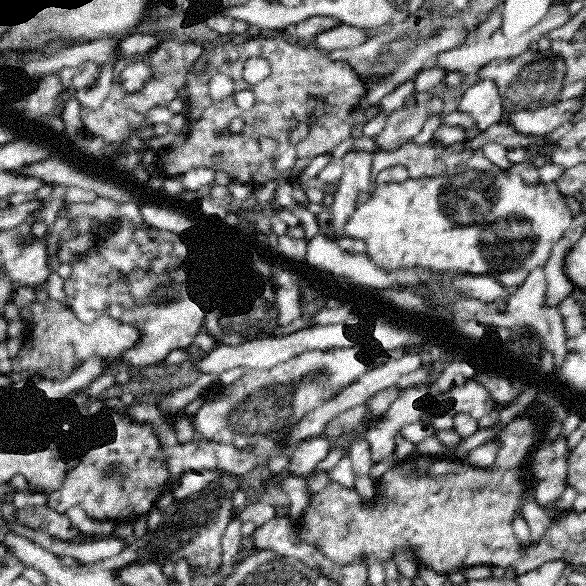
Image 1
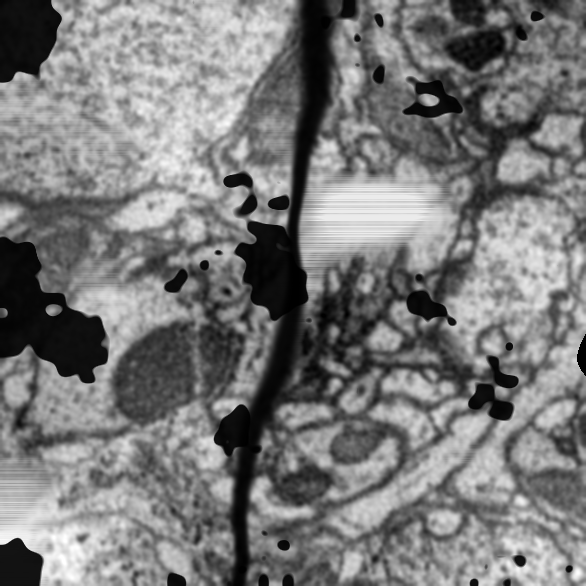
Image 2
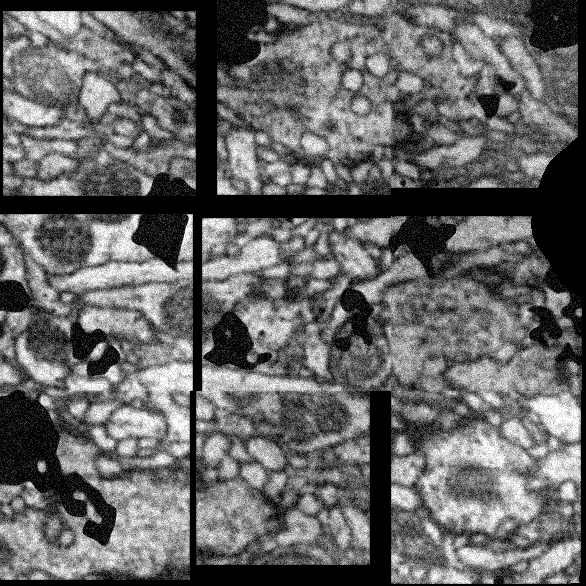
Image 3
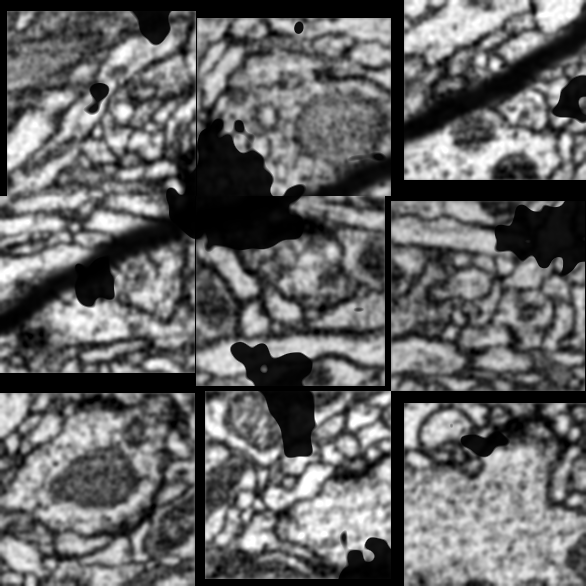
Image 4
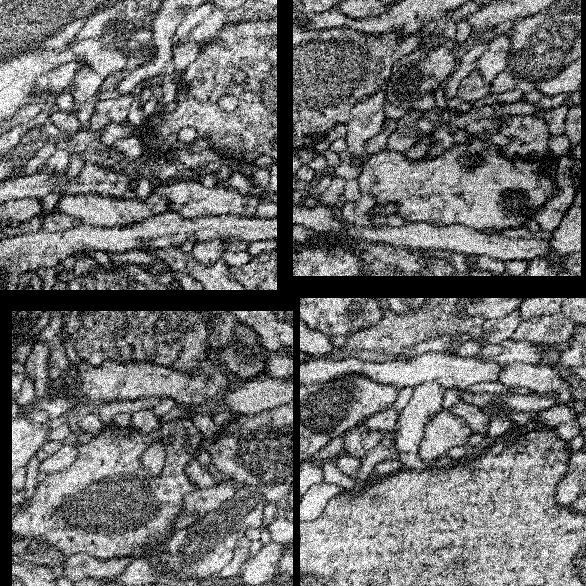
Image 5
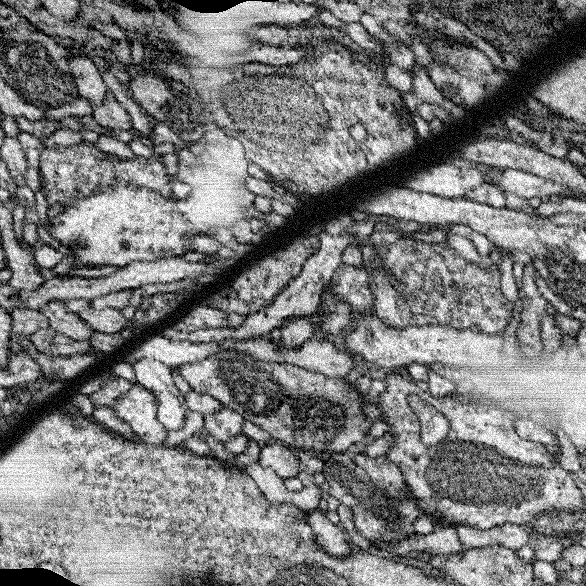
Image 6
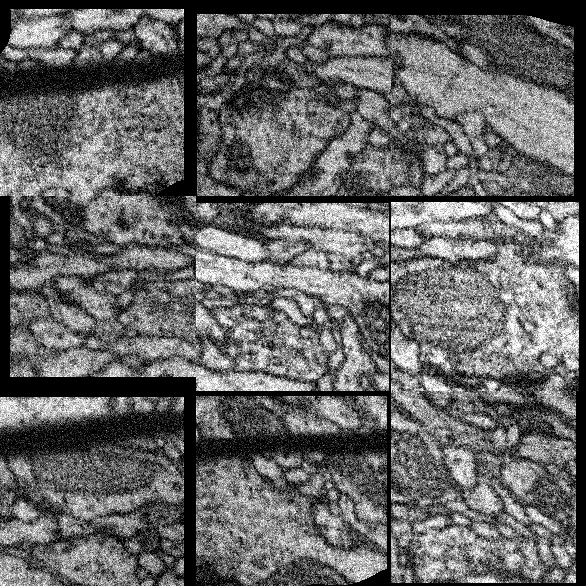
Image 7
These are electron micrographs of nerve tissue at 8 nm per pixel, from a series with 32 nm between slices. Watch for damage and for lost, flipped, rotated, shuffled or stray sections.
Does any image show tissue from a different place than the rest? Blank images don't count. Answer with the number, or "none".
2

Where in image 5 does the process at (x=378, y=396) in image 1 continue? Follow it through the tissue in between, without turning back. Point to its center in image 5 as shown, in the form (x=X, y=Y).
(x=357, y=442)

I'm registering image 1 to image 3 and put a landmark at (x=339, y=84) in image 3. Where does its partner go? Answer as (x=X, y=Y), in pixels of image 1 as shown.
(x=257, y=104)

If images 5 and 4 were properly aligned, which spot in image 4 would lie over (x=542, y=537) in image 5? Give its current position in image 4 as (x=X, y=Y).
(x=539, y=529)

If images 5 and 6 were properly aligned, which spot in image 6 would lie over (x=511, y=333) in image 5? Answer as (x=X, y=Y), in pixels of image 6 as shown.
(x=95, y=348)

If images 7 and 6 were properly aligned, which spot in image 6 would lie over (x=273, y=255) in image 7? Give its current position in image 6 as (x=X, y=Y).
(x=442, y=185)

